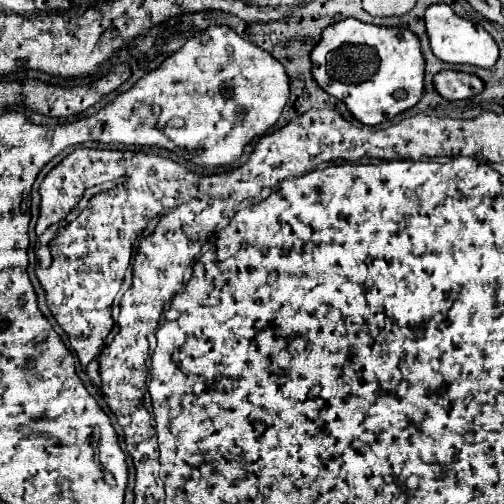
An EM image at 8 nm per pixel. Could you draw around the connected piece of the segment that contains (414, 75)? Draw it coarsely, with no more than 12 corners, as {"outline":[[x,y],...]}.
{"outline":[[325,28],[313,78],[367,126],[413,108],[425,58],[407,28]]}

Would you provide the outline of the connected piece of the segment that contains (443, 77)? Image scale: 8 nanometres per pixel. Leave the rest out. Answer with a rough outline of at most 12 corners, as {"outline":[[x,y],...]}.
{"outline":[[443,70],[433,84],[445,100],[465,100],[481,94],[481,78]]}

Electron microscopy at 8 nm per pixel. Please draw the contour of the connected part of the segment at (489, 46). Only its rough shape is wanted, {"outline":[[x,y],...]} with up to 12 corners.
{"outline":[[447,4],[425,10],[433,54],[491,68],[499,48],[483,26]]}

